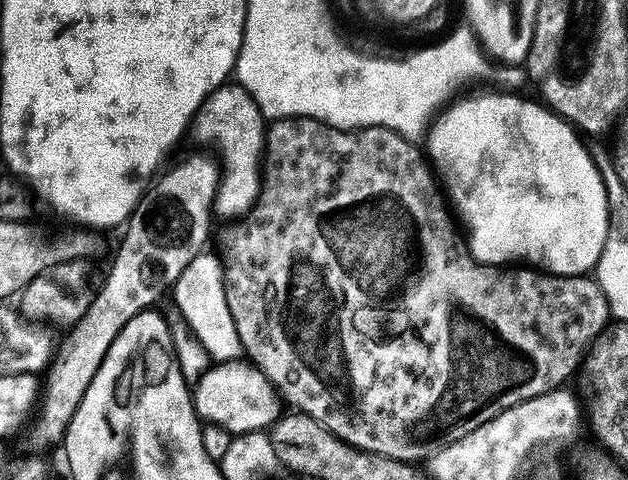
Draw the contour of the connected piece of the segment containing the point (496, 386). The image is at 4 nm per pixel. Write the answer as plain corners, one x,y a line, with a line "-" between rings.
310,116
271,119
264,132
258,197
244,216
227,223
230,225
218,236
218,244
222,247
222,282
226,292
224,307
229,323
234,323
237,343
244,343
246,336
250,336
250,332
262,324
262,312
289,314
290,341
294,343
298,357
321,380
332,381
333,391
335,388
340,395
346,396
342,408
354,423
353,439
357,447
364,452
371,452
373,456
387,456
407,462
415,462
421,456
429,457
446,444
456,442
476,430
479,422
490,420
514,404
523,404
533,396
543,396
545,392
563,387
567,383
565,380
570,375
571,379
579,371
584,353
607,328
611,319
601,283
597,279
589,280
589,275
551,276
530,266
519,267
522,269
517,272
514,266
495,266
475,260
463,233
454,229
455,217
423,149
419,145
418,149
414,144
417,143
413,139
395,132
393,128
360,128
354,131
331,128

